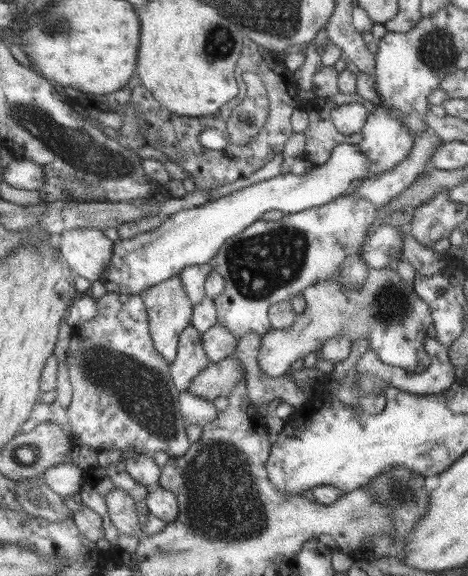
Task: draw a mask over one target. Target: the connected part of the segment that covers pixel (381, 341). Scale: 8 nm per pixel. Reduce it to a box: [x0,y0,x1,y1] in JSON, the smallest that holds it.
[257,267,432,380]

